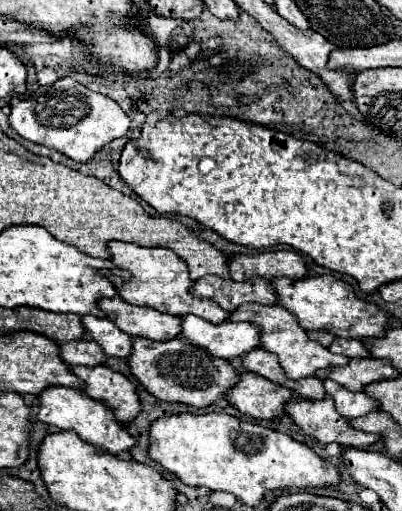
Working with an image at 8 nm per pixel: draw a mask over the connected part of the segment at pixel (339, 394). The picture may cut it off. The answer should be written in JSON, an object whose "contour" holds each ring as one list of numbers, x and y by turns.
{"contour":[[325,380,323,384,325,384,327,396,335,400,337,412,339,412,343,418,347,418,347,420,365,416,365,414,369,414,371,410,377,408,377,402,375,402,373,398,369,398,367,394,363,394,363,392,345,390,341,384,337,384,337,382,333,382,333,380]]}

